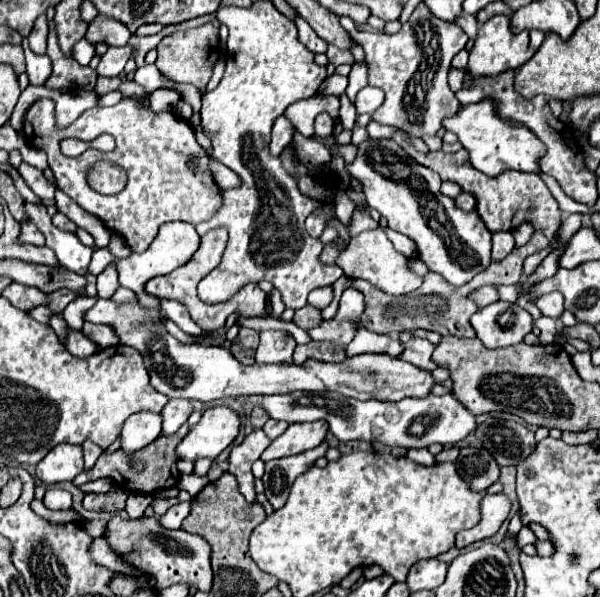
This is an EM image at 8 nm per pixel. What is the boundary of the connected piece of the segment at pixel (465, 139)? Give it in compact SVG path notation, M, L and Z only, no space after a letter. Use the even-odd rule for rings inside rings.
M480 101L462 107L456 117L444 121L444 127L458 135L458 141L470 155L472 167L488 177L498 177L504 171L524 171L536 175L540 173L538 161L544 157L544 143L526 127L512 127L510 123L502 121L494 111L492 101Z

